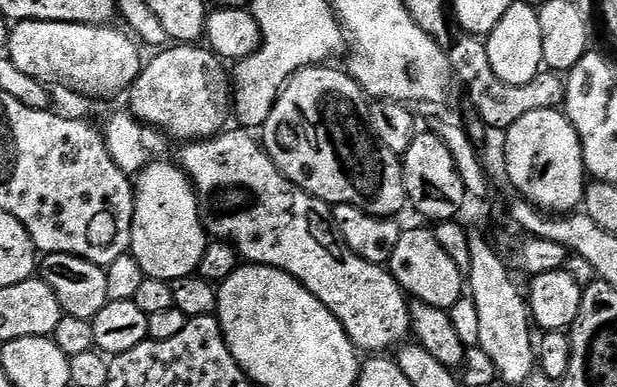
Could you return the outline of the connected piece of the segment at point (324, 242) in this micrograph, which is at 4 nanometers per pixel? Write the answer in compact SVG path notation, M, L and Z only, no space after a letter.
M233 129L225 130L221 134L212 136L210 139L188 141L181 146L184 148L180 151L178 163L184 174L192 180L193 187L196 188L196 200L200 206L200 224L204 226L205 232L207 232L213 240L231 243L232 246L236 248L237 256L239 256L241 260L261 267L276 267L280 271L285 271L290 277L294 277L306 290L310 293L314 293L314 297L318 297L318 301L322 301L322 305L326 305L326 309L330 309L330 313L334 313L334 317L340 322L342 329L346 329L346 333L350 337L352 344L361 352L388 353L393 349L399 348L401 344L409 338L412 330L412 322L410 321L410 313L408 312L409 300L406 298L404 290L398 285L398 281L392 276L391 271L388 270L387 266L371 263L355 255L355 253L340 240L339 235L336 234L335 227L332 226L332 207L322 202L320 199L316 199L310 193L306 193L302 189L295 187L293 183L276 168L274 161L268 156L263 146L261 146L257 140L255 143L255 141L248 136L251 134L249 134L247 130L232 130Z

